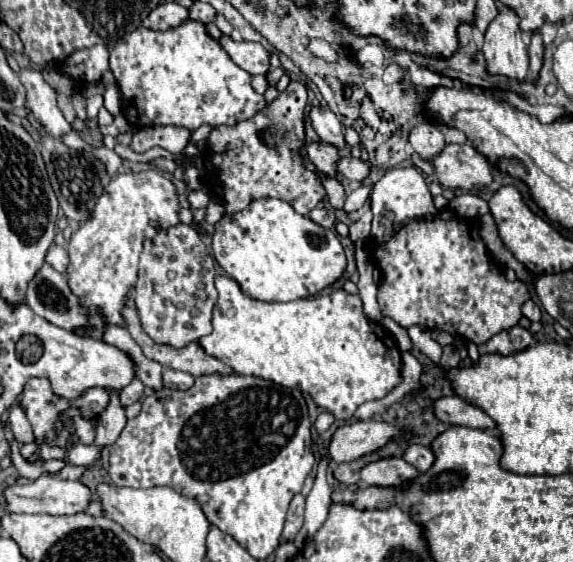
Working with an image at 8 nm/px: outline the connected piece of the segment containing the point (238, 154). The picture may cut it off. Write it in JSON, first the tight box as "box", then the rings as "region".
{"box":[207,81,325,215],"region":[[[299,81],[279,93],[263,111],[233,127],[221,125],[207,137],[207,157],[213,165],[215,187],[221,193],[225,213],[233,215],[253,199],[275,197],[287,201],[299,215],[307,215],[325,197],[321,177],[303,165],[301,147],[305,145],[305,105],[307,89]]]}

